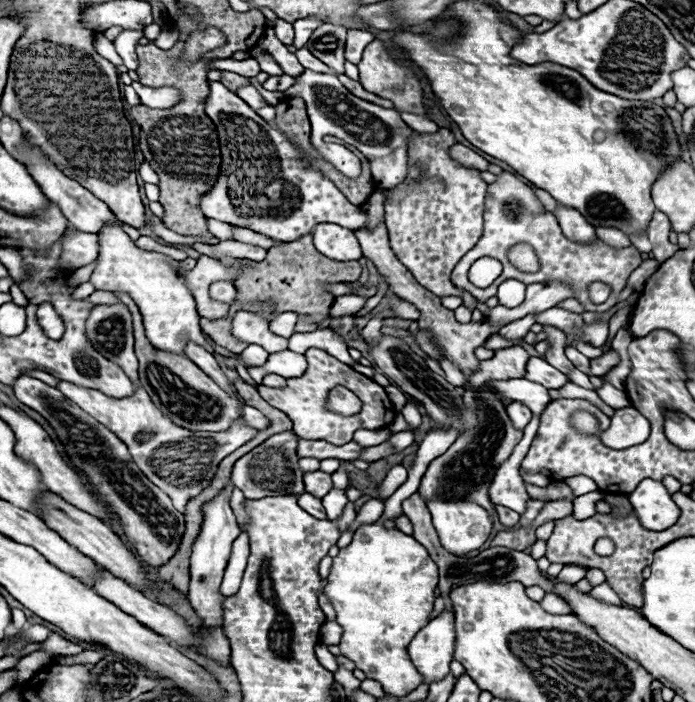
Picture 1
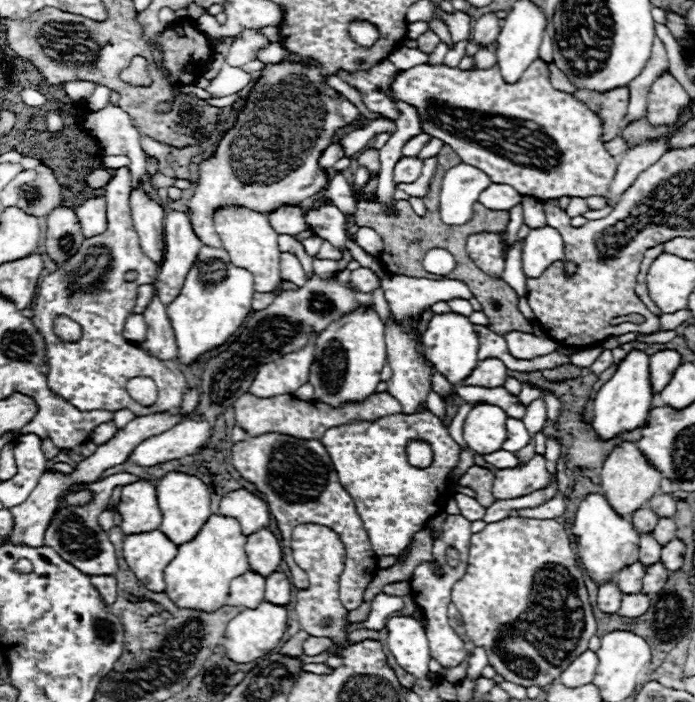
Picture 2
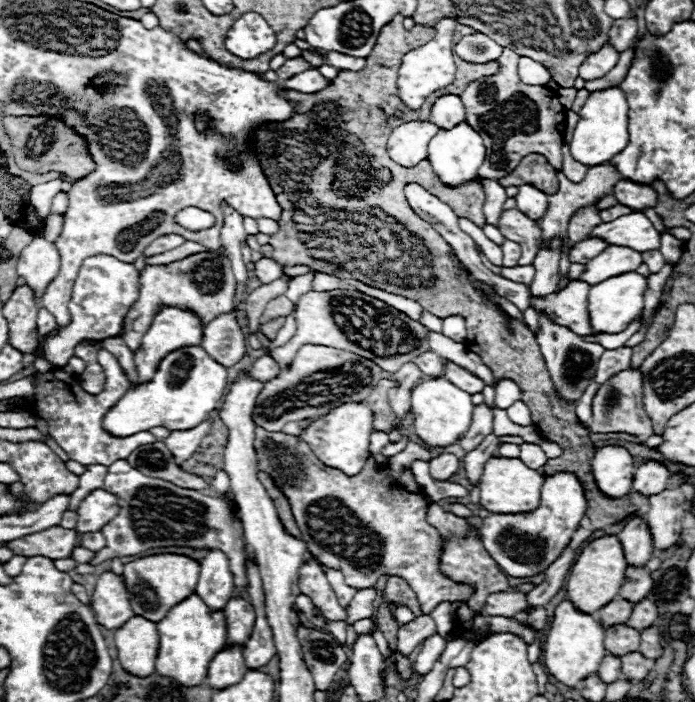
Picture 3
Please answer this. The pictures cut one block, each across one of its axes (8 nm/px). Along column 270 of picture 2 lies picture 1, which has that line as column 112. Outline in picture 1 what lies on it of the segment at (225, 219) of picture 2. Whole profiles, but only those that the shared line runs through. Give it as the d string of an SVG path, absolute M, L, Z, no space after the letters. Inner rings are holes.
M104 226L104 230L100 230L98 236L100 236L100 256L98 256L98 266L96 266L90 282L98 290L110 290L110 292L122 290L122 292L128 292L132 296L132 300L138 304L138 308L142 312L142 318L144 318L146 336L156 348L184 356L184 342L200 342L200 345L203 345L206 350L213 354L220 366L236 368L239 364L242 364L247 368L248 364L244 363L238 355L234 357L222 356L204 342L204 334L200 330L200 316L198 316L198 310L196 310L196 302L194 302L194 296L192 296L190 288L186 286L186 278L182 274L184 270L192 270L196 266L196 260L186 258L186 260L180 262L180 260L172 260L172 258L156 254L156 252L138 250L134 246L134 242L128 238L128 234L124 234L124 230L120 230L120 226Z

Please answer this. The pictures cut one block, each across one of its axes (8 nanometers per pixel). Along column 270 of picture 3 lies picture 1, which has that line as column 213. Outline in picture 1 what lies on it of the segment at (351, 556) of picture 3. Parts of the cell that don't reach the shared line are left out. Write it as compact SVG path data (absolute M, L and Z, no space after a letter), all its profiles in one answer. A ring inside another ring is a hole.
M60 382L58 390L64 392L66 398L76 402L84 412L92 414L100 424L110 428L128 446L128 452L132 454L144 476L162 492L166 492L172 498L174 508L182 514L188 500L196 498L212 482L218 464L228 454L232 454L232 450L248 442L252 434L256 434L254 428L246 428L242 424L242 418L238 418L230 430L220 434L196 434L182 426L176 426L162 414L162 410L154 406L144 388L138 388L134 396L128 398L112 398L98 390L82 388L70 382Z

